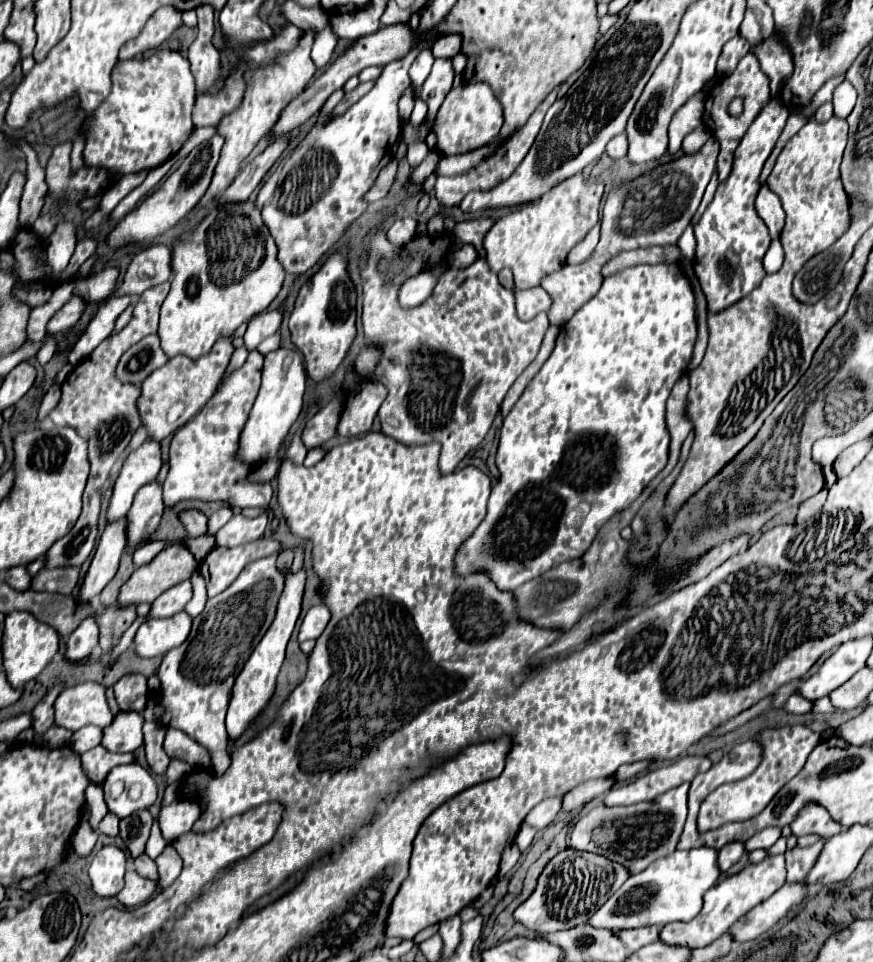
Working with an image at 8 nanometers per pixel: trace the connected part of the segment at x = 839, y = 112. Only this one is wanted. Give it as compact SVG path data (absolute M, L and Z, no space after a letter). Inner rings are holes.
M843 82L837 92L833 94L833 110L835 110L835 116L849 116L853 106L855 106L855 100L857 100L857 92L855 88L849 84L849 82Z

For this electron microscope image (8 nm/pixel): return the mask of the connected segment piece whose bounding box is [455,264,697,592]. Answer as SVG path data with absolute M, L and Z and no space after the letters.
M657 264L657 266L633 266L627 270L621 270L613 276L607 276L601 284L601 290L585 304L581 306L575 316L561 328L557 336L555 350L543 364L543 368L535 374L535 378L527 384L525 392L513 406L513 410L507 414L503 426L501 426L501 438L497 446L495 464L499 468L499 480L491 490L489 502L487 502L487 514L483 522L477 526L475 534L459 546L459 554L455 554L455 576L467 576L475 574L477 570L485 570L485 574L495 582L497 590L513 592L523 582L529 582L531 578L537 578L539 574L559 566L561 562L581 558L581 554L591 546L597 530L617 512L627 508L641 490L649 484L651 478L667 464L667 452L669 452L669 432L665 426L665 402L669 398L669 392L673 384L685 374L687 364L691 360L691 352L697 340L697 324L695 324L695 304L693 304L693 292L689 286L689 280L681 274L679 266L675 264Z

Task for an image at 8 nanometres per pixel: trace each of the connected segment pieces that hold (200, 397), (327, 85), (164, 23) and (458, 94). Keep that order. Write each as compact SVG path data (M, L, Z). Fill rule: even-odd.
M221 338L215 342L215 346L211 348L209 354L197 358L197 360L191 360L187 356L175 356L175 358L169 358L169 362L165 366L161 366L159 370L151 372L147 376L147 380L143 382L141 386L141 396L139 396L139 414L141 414L141 420L143 424L147 426L149 430L149 436L157 442L161 442L165 436L169 436L171 432L175 432L177 428L181 428L187 420L191 420L205 404L207 400L213 396L213 392L217 390L219 382L223 380L223 374L227 370L227 364L231 360L231 354L233 354L233 344L231 344L231 338ZM177 400L183 400L185 402L185 412L183 416L169 424L165 420L165 414L169 410L169 406Z
M403 24L403 26L385 26L385 28L381 28L379 32L369 34L367 38L359 38L359 40L357 40L347 52L339 56L329 68L325 68L323 74L317 76L317 80L313 80L313 82L303 90L303 94L297 94L297 96L293 98L293 102L283 108L283 114L279 116L279 122L275 122L275 126L271 128L273 138L279 138L281 134L291 132L293 128L297 128L297 126L301 126L303 122L307 122L313 114L317 114L317 112L323 108L323 104L327 102L327 98L329 98L335 90L343 88L345 82L347 82L351 76L359 76L359 72L361 72L363 68L367 68L367 66L387 66L389 62L403 58L403 54L407 54L407 52L415 46L415 42L417 42L415 36L417 36L417 34L415 34L407 24Z
M163 6L159 8L145 24L143 32L129 40L121 52L119 52L119 60L129 60L129 58L135 58L137 54L143 54L145 50L151 50L151 48L157 48L161 46L179 26L181 26L181 12L175 10L173 6Z
M481 82L481 84L467 84L451 88L447 94L443 106L439 108L437 120L435 120L435 134L437 134L437 150L441 154L463 154L473 148L479 148L487 144L493 136L499 134L503 126L503 109L499 100L495 98L493 90Z

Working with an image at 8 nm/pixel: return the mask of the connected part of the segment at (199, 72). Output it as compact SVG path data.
M199 6L199 34L195 42L189 46L189 62L191 72L197 82L196 93L201 95L210 90L211 86L219 78L219 52L213 46L213 8L211 6Z

